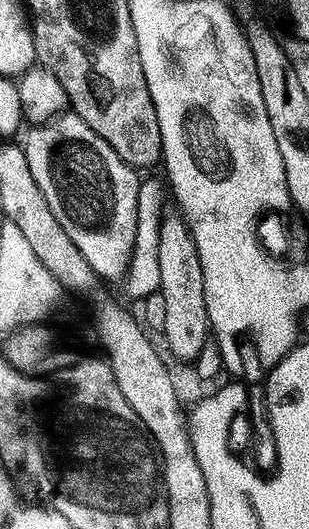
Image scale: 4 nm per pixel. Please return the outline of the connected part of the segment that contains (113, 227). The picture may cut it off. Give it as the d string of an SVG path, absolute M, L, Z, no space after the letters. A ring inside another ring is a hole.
M65 112L60 117L50 120L41 126L31 127L23 135L22 147L26 154L26 161L30 166L31 175L42 188L42 196L46 196L46 204L50 204L50 212L58 219L58 224L66 228L70 240L78 244L78 252L86 256L90 268L101 279L123 279L128 273L128 265L132 259L132 249L136 243L138 232L138 192L141 179L136 178L137 171L126 165L91 128L79 118L77 114Z

